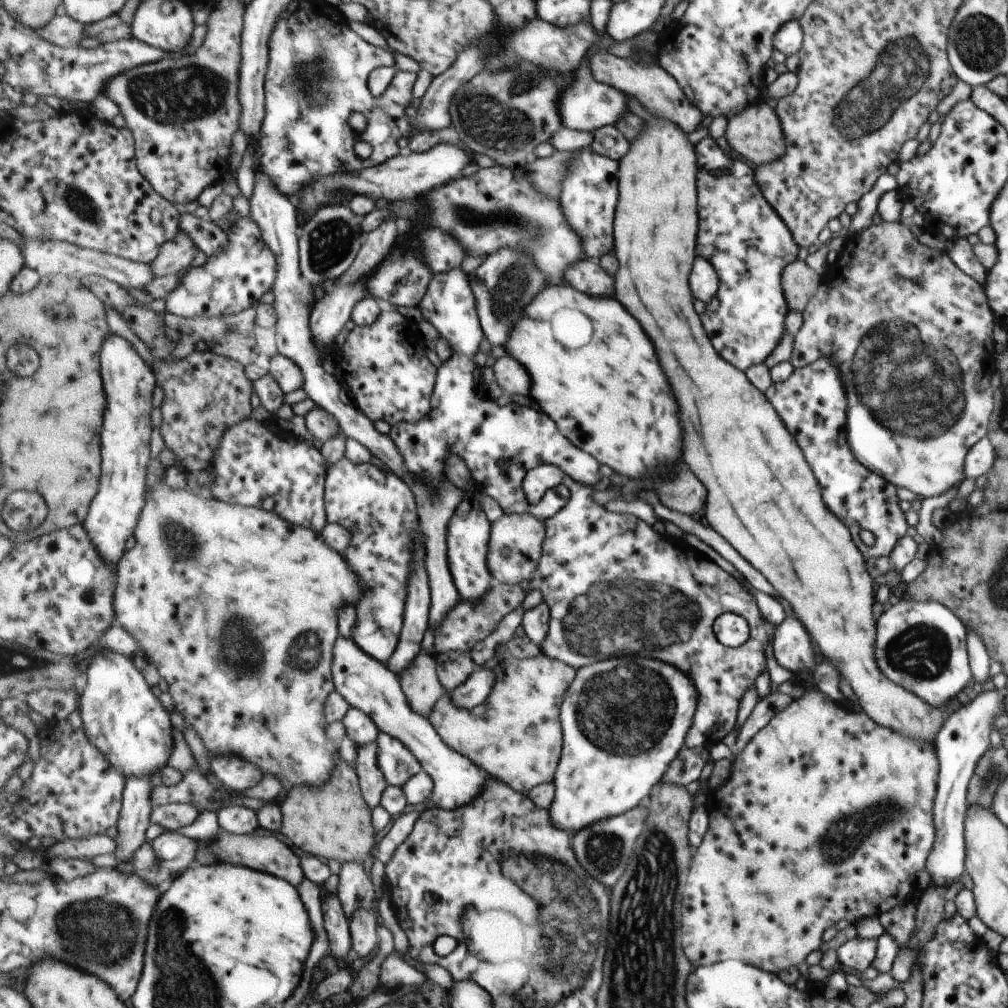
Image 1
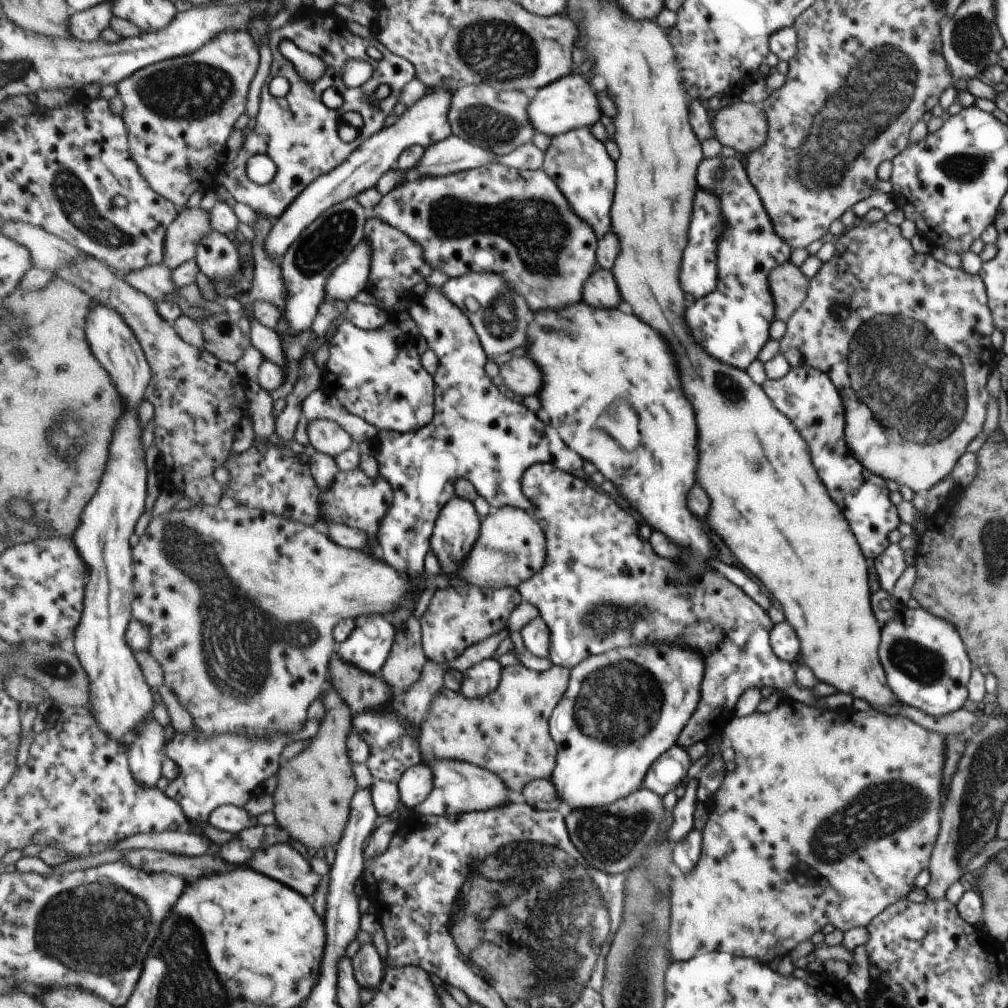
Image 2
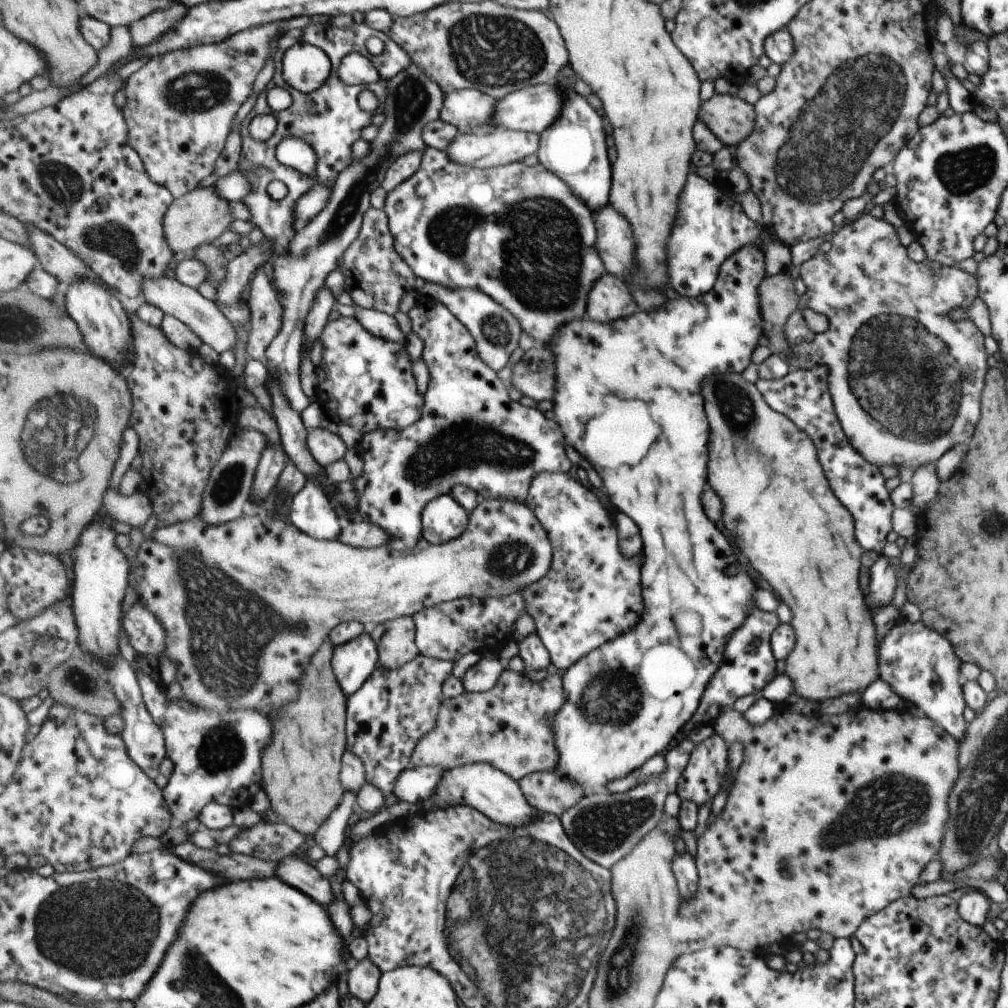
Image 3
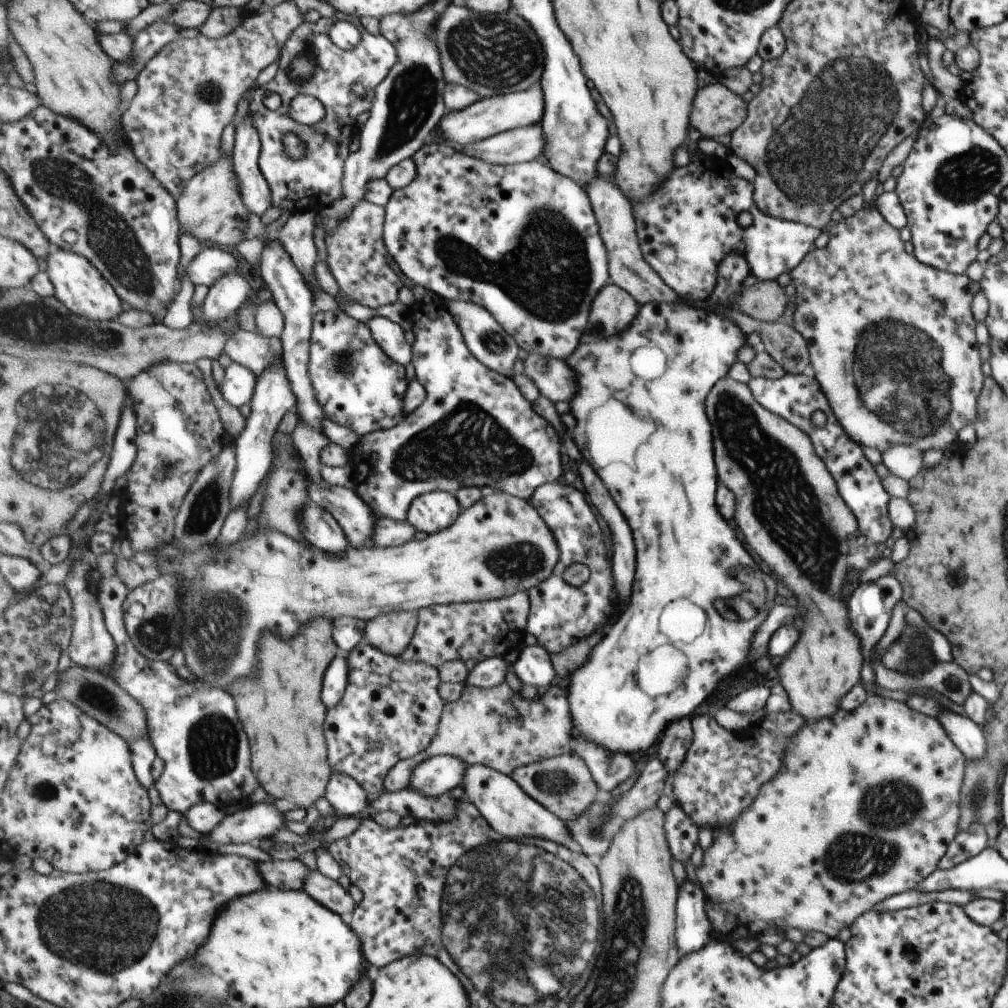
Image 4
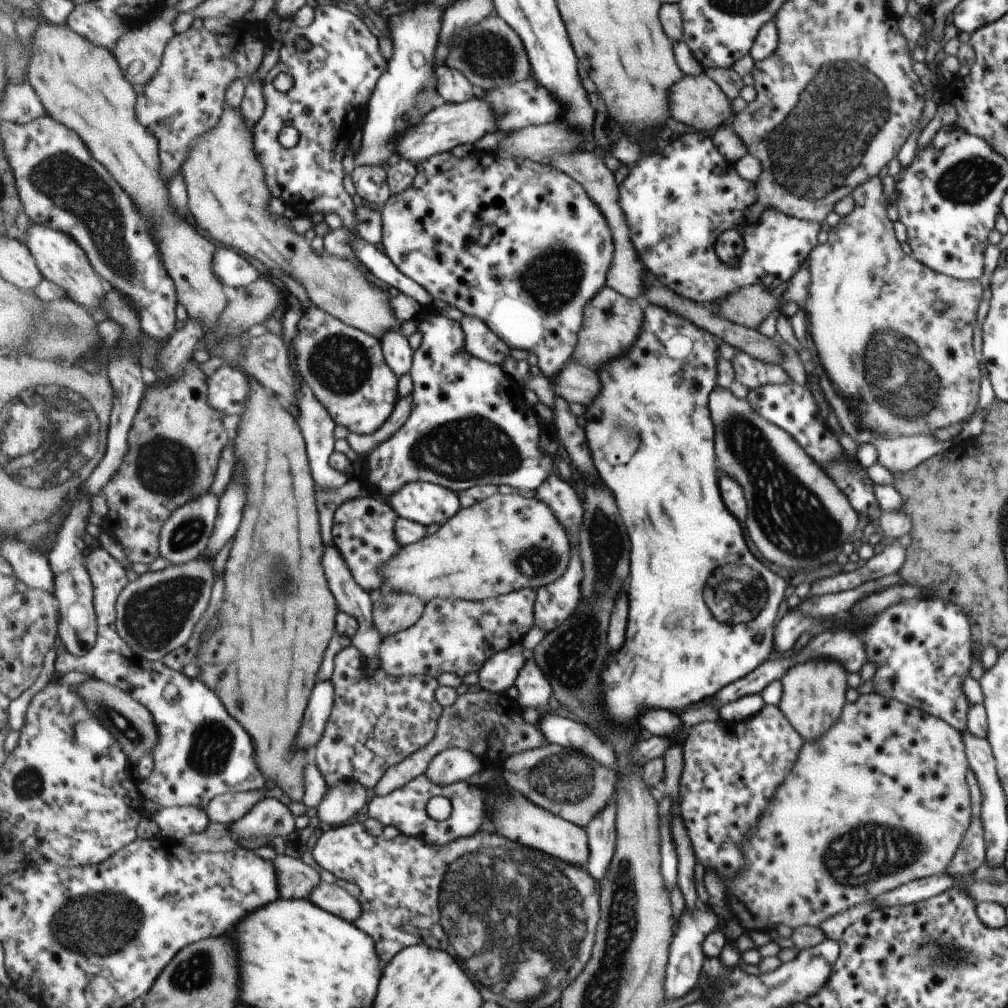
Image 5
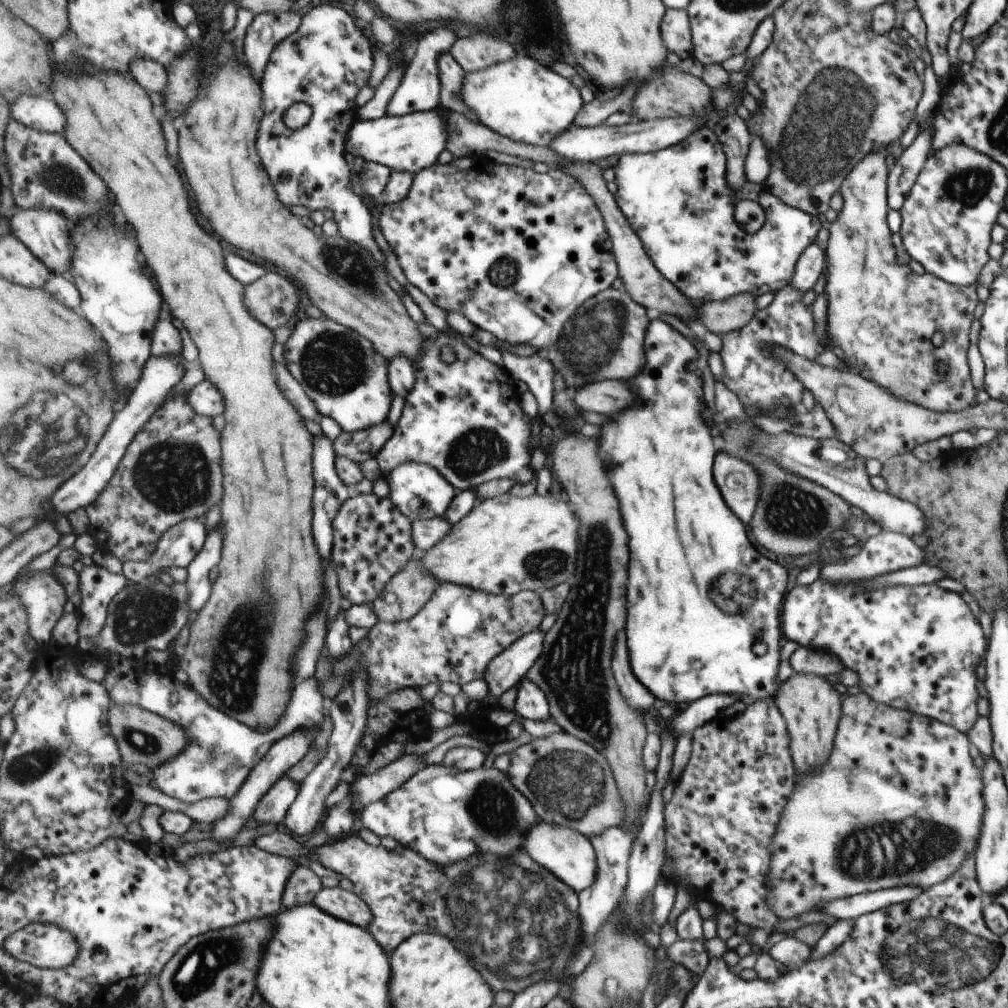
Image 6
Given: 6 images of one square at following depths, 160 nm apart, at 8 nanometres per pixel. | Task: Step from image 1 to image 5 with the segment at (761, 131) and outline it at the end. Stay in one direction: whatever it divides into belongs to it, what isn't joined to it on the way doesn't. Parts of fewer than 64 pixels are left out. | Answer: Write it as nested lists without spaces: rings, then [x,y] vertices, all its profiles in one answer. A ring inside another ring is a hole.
[[[703,72],[697,76],[685,75],[681,77],[680,81],[673,84],[669,100],[671,100],[669,112],[677,122],[682,122],[688,130],[701,131],[706,134],[710,134],[717,128],[729,123],[733,114],[730,107],[731,100]]]

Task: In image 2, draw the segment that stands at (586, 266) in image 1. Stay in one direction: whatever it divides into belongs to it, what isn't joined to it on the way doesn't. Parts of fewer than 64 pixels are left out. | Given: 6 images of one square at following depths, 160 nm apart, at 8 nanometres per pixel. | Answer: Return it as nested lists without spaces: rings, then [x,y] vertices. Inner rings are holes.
[[[611,270],[595,271],[584,284],[585,302],[597,308],[617,308],[621,304],[621,292]]]

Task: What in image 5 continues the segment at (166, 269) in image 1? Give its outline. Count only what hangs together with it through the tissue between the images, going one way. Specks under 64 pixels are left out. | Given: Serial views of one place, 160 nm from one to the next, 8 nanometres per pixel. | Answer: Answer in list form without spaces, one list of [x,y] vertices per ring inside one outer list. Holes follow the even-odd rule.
[[[227,106],[219,124],[194,144],[192,153],[183,166],[181,173],[187,190],[188,210],[191,210],[197,226],[207,230],[213,240],[252,256],[267,267],[281,269],[283,274],[291,276],[307,290],[311,302],[343,322],[381,340],[393,326],[397,328],[401,325],[395,320],[395,314],[391,310],[391,296],[370,280],[371,272],[363,264],[353,263],[352,260],[330,255],[325,251],[321,255],[315,254],[310,241],[297,234],[288,225],[289,220],[279,218],[269,210],[272,190],[268,187],[267,175],[256,151],[255,134],[244,120],[247,119],[240,108]]]

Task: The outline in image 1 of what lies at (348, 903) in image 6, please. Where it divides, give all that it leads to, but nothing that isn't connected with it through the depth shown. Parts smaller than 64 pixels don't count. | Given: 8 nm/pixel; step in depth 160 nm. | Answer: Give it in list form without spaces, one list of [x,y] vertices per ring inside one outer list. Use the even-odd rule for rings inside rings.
[[[222,828],[211,844],[199,844],[199,849],[203,846],[209,846],[218,858],[217,862],[243,865],[264,873],[271,873],[279,878],[284,878],[297,888],[306,877],[300,857],[289,848],[289,844],[285,844],[283,840],[279,840],[275,835],[260,836],[257,833],[254,835],[238,835]]]

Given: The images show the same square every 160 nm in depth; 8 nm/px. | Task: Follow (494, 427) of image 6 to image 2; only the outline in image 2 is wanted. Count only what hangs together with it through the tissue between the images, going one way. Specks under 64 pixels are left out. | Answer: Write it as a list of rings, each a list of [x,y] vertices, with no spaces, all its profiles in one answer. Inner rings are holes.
[[[428,286],[420,301],[409,307],[409,314],[427,340],[429,348],[440,358],[440,365],[434,374],[436,378],[436,413],[431,424],[421,430],[400,433],[381,429],[372,443],[377,448],[376,460],[379,474],[383,475],[395,488],[394,503],[381,521],[378,540],[382,549],[382,559],[395,567],[402,575],[419,581],[425,574],[425,558],[432,550],[432,536],[436,520],[444,506],[456,494],[456,482],[460,478],[471,479],[480,496],[487,500],[491,508],[512,506],[527,511],[535,510],[535,504],[525,496],[524,474],[537,462],[553,462],[557,468],[588,479],[585,461],[576,450],[561,438],[560,431],[551,424],[545,424],[535,412],[515,402],[505,394],[505,388],[495,386],[487,372],[488,354],[482,345],[480,335],[473,326],[472,319],[443,292],[441,287]]]

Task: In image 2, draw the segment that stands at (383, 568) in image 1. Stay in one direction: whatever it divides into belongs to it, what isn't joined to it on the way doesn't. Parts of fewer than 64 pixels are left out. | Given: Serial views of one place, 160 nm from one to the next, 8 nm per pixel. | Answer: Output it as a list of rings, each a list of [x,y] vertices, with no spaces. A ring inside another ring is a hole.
[[[359,467],[351,472],[339,471],[336,482],[333,482],[330,491],[322,494],[324,514],[328,522],[343,523],[364,530],[368,534],[368,545],[363,551],[373,556],[373,552],[380,546],[378,534],[380,533],[381,521],[394,503],[395,493],[393,485],[381,474],[369,477]],[[368,614],[355,619],[352,636],[335,646],[338,655],[361,670],[381,675],[396,641],[396,625],[383,614]]]

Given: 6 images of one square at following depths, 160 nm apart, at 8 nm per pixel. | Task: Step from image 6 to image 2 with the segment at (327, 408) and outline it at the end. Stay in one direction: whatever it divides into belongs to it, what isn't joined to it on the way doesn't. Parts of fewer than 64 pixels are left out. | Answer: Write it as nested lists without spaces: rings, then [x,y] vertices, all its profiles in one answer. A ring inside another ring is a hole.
[[[393,318],[380,329],[364,331],[348,320],[335,328],[335,336],[327,344],[330,356],[323,370],[322,388],[350,413],[367,419],[381,429],[410,433],[431,424],[436,413],[436,378],[424,367],[417,352],[416,337],[401,332]]]

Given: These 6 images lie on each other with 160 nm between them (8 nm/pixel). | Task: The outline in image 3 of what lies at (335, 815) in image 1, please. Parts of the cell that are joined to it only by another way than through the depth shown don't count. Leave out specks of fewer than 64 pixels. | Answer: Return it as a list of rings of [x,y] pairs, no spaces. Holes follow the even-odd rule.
[[[327,640],[314,654],[301,685],[301,694],[293,703],[283,706],[280,714],[271,719],[274,739],[264,750],[264,790],[269,795],[272,810],[279,819],[307,836],[315,836],[331,813],[343,802],[346,788],[340,779],[342,758],[348,748],[346,735],[348,695],[335,674],[332,658],[335,645]]]

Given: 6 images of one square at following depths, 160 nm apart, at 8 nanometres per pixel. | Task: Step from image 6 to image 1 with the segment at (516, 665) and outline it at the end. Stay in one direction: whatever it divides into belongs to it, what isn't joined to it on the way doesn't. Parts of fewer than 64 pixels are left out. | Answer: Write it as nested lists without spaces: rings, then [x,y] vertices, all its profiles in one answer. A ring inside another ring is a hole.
[[[478,667],[464,683],[449,694],[458,707],[471,710],[488,700],[495,685],[495,670]]]

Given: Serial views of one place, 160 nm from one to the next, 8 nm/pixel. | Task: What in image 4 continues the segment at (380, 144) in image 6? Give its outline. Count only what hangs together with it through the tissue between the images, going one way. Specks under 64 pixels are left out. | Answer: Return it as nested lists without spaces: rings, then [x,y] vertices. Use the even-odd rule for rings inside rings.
[[[535,84],[533,87],[516,93],[497,95],[477,101],[462,111],[447,111],[445,118],[437,126],[446,136],[446,142],[453,141],[465,145],[484,141],[486,138],[509,132],[516,128],[541,124],[545,112],[544,90]]]

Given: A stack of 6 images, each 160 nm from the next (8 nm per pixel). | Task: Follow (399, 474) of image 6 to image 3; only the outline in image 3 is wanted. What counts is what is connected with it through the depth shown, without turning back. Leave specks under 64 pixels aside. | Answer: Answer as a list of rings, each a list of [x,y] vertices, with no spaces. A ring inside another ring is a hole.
[[[452,494],[441,495],[425,507],[422,521],[427,542],[442,545],[465,534],[470,523],[470,513]]]

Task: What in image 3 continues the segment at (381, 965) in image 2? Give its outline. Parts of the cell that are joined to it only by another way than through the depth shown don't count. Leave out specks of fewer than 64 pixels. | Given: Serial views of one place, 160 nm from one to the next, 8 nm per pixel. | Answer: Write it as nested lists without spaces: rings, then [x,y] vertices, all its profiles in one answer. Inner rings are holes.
[[[367,955],[354,962],[347,973],[349,990],[366,1004],[370,1003],[377,996],[380,987],[383,972],[379,966]]]

